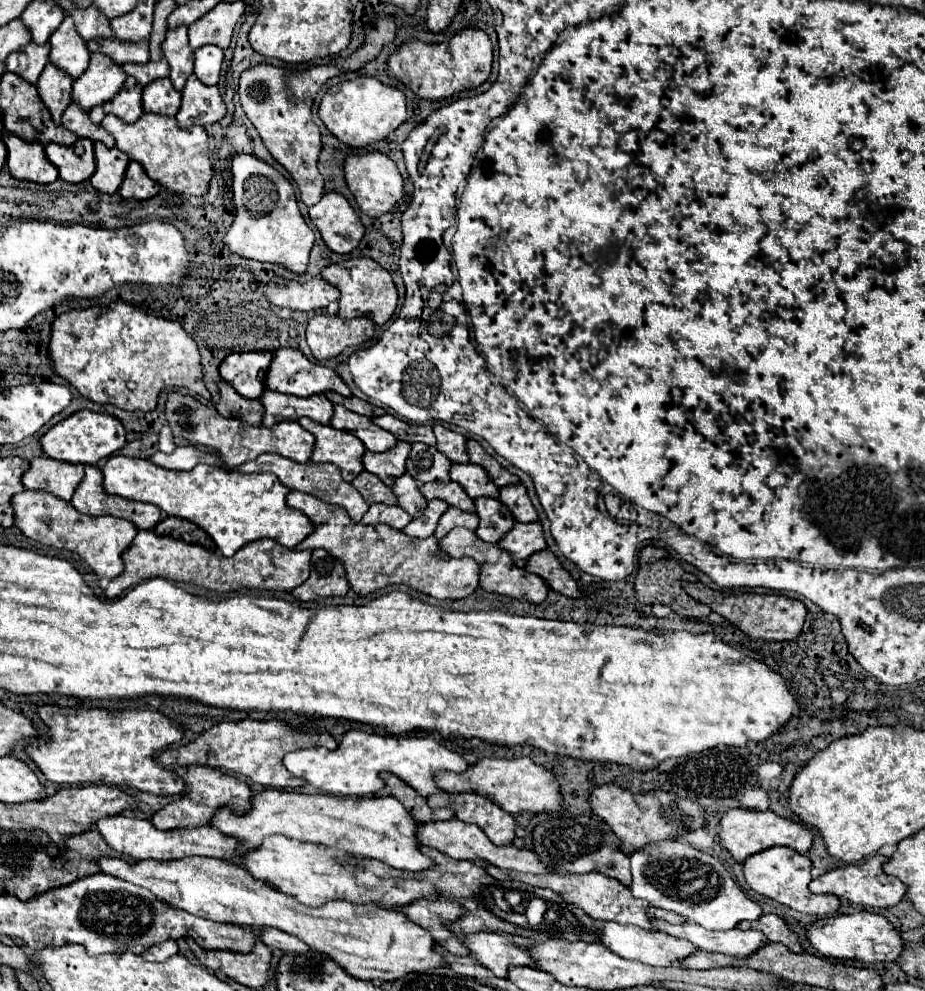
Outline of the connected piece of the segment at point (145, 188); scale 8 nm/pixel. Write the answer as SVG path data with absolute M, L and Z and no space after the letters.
M131 161L125 171L125 179L119 187L119 193L123 199L151 199L159 193L159 189L161 185L149 179L139 163Z

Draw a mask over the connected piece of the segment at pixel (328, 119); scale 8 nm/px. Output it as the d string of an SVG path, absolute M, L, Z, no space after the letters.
M359 75L351 81L339 85L339 89L329 89L319 105L319 117L325 127L345 145L367 147L391 131L395 131L405 121L405 93L397 87L381 83L377 77Z

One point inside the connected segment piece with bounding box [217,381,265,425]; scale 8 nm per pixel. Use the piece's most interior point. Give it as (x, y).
(250, 410)

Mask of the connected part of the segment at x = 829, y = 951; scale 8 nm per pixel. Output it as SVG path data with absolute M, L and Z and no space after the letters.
M869 911L817 919L807 929L807 939L811 947L827 959L855 959L861 963L877 963L877 961L895 961L901 953L901 937L895 931L895 927L883 915Z

